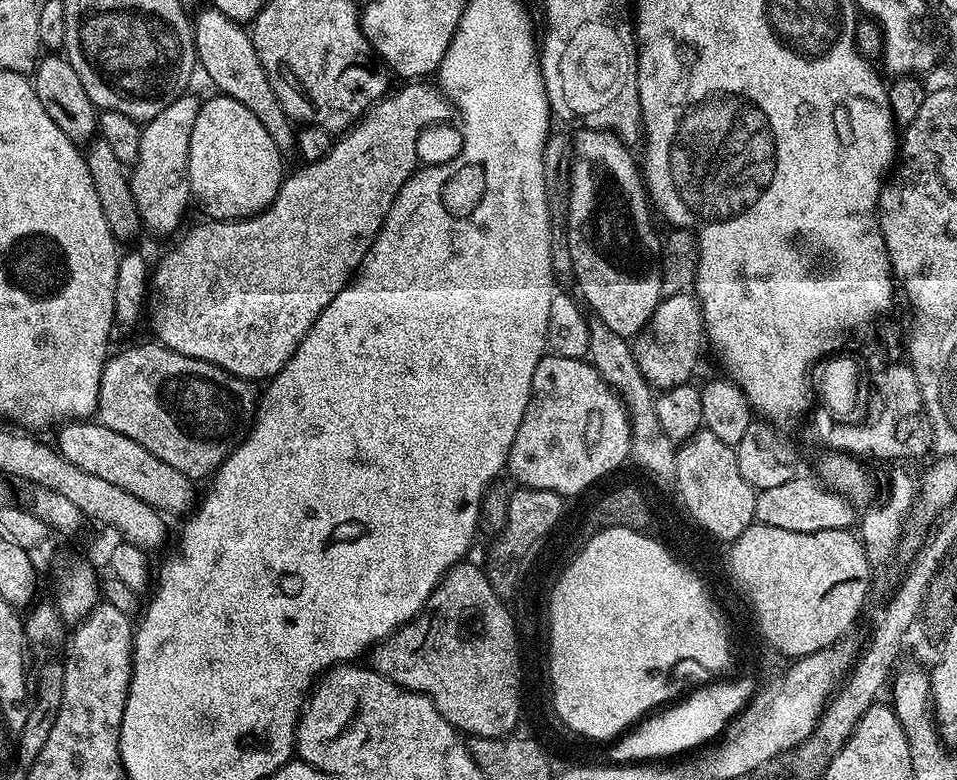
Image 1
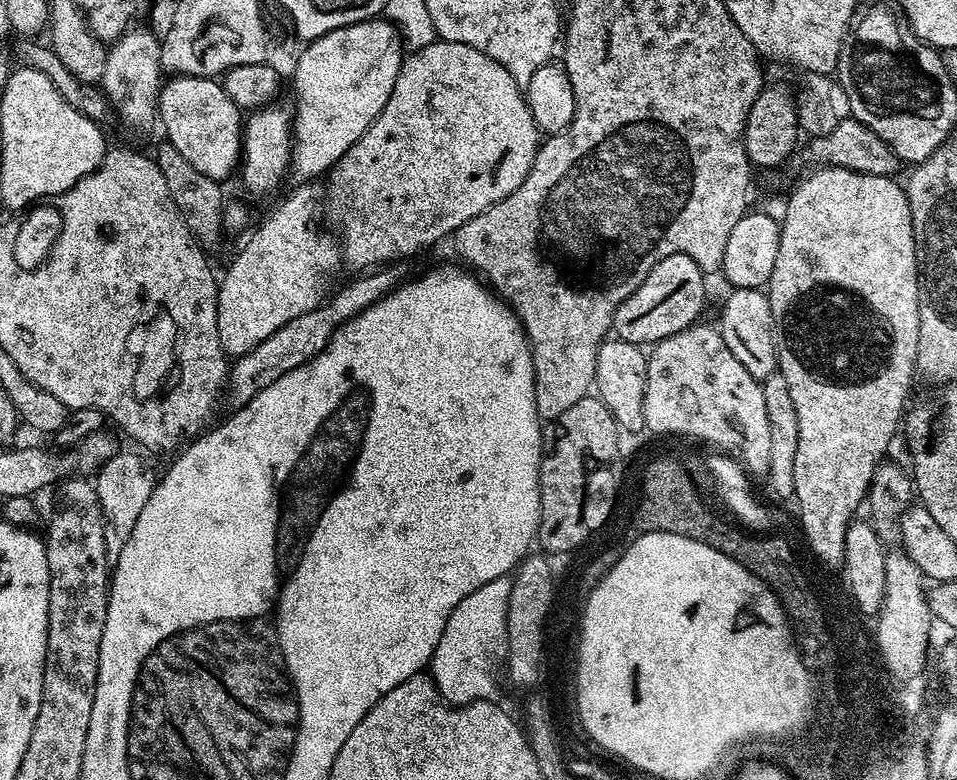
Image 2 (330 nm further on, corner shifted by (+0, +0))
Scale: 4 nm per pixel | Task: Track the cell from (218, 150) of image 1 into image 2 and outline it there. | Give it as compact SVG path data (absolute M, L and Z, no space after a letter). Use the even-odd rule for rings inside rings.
M173 75L171 78L163 81L160 90L160 106L158 109L158 120L164 124L164 132L167 143L174 146L174 150L178 150L178 154L182 154L182 158L186 158L186 162L190 162L190 166L194 166L194 170L198 170L201 174L206 174L206 178L214 178L215 180L224 182L227 181L228 175L237 171L238 165L242 160L242 110L234 102L230 102L230 94L226 94L223 83L219 79L209 78L206 76L178 76Z

